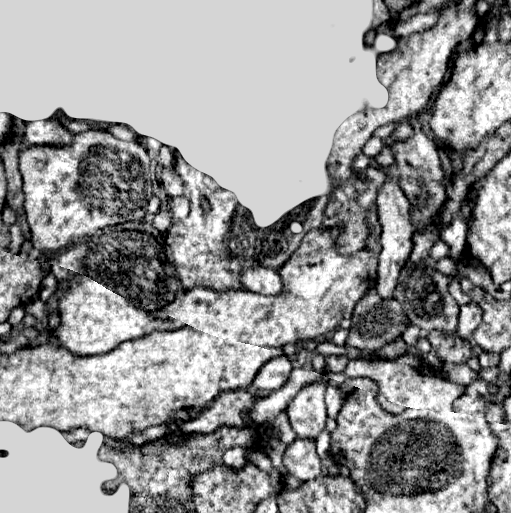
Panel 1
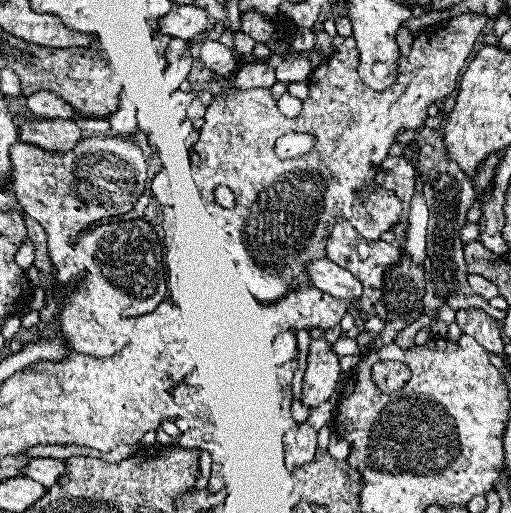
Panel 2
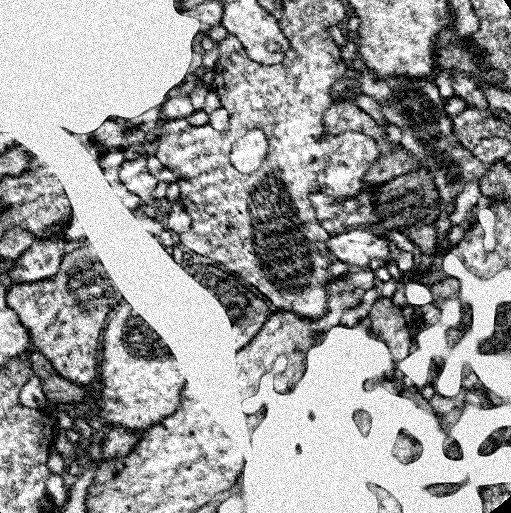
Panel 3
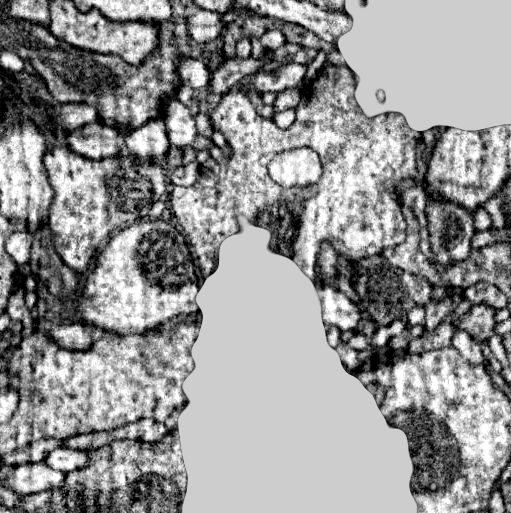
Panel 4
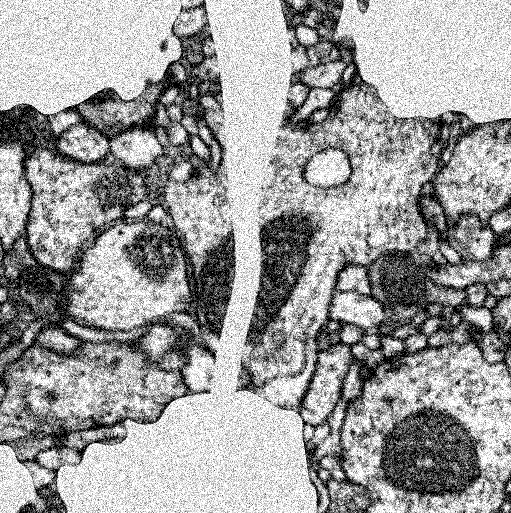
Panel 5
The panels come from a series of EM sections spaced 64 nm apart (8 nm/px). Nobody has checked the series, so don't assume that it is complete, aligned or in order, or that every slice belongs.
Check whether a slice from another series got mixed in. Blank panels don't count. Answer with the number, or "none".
none

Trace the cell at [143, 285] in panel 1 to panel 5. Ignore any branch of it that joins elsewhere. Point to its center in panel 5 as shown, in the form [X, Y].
[132, 278]

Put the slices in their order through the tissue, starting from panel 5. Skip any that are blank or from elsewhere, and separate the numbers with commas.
5, 4, 3, 2, 1

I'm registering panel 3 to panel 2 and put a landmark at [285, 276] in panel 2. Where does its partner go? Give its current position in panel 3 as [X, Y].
[309, 272]

